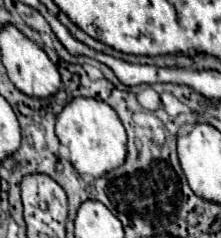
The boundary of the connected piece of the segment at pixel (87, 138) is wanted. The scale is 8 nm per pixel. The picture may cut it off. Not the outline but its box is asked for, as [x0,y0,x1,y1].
[56,97,126,177]

